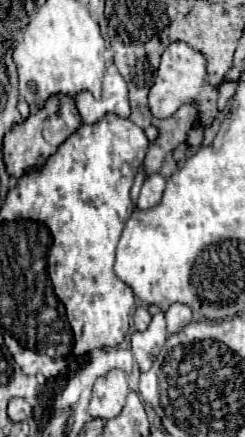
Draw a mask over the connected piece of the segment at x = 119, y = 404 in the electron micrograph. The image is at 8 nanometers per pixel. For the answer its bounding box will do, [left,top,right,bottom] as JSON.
[90,370,130,420]

